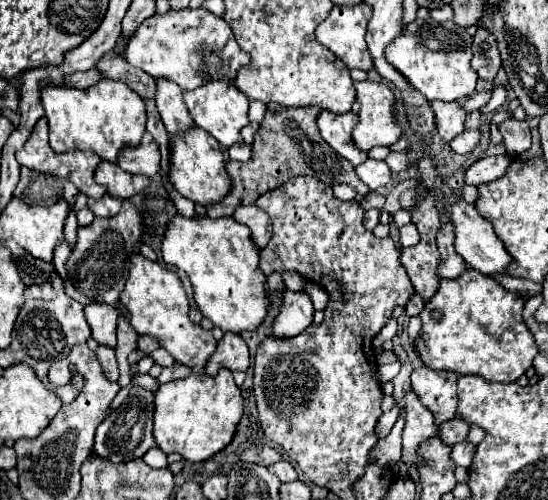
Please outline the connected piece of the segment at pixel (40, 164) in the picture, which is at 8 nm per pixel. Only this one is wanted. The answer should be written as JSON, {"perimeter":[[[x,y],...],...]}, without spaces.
{"perimeter":[[[45,117],[37,121],[31,137],[27,139],[25,147],[21,151],[17,151],[17,161],[19,165],[23,167],[29,167],[29,169],[35,169],[35,171],[41,171],[41,173],[49,173],[49,175],[57,175],[57,177],[65,177],[69,179],[71,183],[77,185],[77,189],[81,193],[85,193],[87,197],[103,197],[107,193],[107,189],[99,183],[95,183],[93,179],[93,173],[101,161],[101,157],[97,157],[95,153],[89,153],[89,151],[67,151],[67,153],[55,153],[49,143],[47,143],[47,121]]]}

